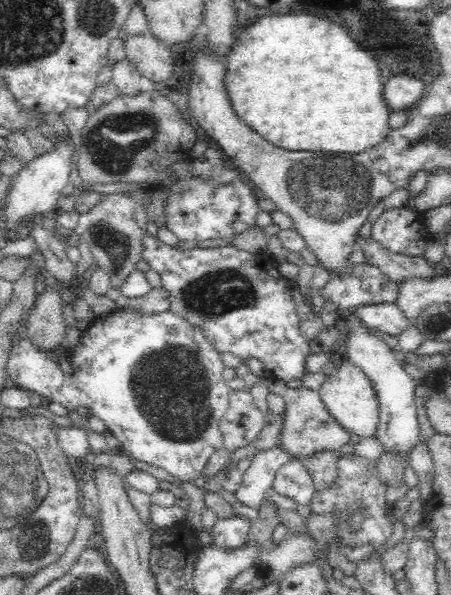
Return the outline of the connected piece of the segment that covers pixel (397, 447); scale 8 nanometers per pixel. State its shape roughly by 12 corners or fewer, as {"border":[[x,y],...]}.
{"border":[[348,317],[348,360],[376,390],[382,449],[421,439],[416,381],[382,337]]}

